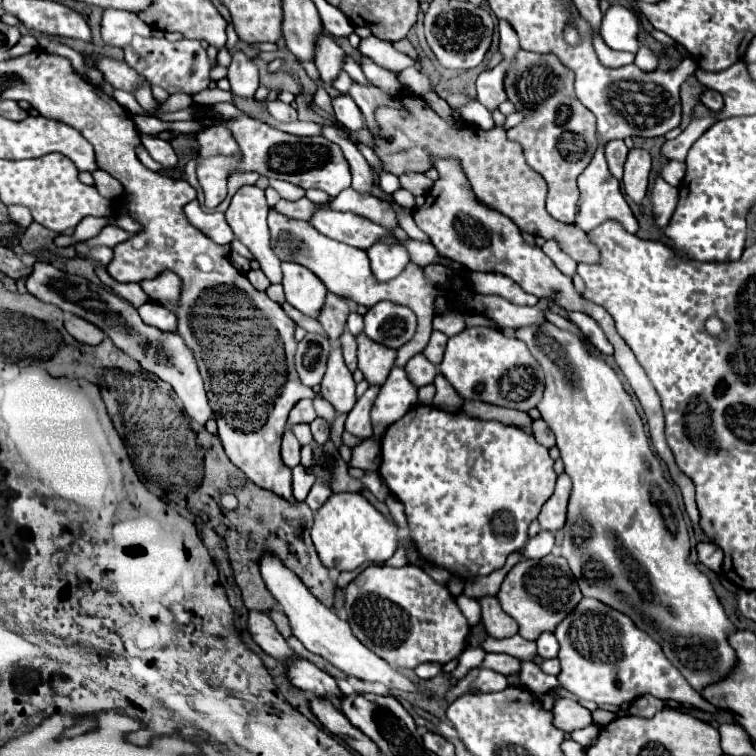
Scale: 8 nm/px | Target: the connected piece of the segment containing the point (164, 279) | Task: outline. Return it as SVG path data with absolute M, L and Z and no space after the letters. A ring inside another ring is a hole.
M163 270L155 278L151 278L151 280L141 280L139 286L149 296L151 302L157 302L157 304L165 306L171 312L175 312L179 308L183 280L175 272Z

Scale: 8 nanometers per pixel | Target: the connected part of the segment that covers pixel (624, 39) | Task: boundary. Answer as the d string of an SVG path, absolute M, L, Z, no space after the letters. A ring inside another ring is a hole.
M613 4L603 16L601 36L605 44L613 50L627 50L637 54L639 50L637 32L639 32L639 22L635 14L621 4Z

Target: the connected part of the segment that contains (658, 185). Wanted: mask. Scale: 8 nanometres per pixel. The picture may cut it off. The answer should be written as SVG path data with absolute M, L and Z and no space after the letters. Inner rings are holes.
M657 178L653 184L653 212L655 212L655 224L663 228L679 200L679 190L671 184L667 184L663 178Z

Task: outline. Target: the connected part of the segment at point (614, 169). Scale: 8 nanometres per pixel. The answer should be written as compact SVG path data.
M609 140L609 142L605 144L607 164L609 164L611 174L613 174L617 180L623 178L623 160L627 158L627 152L629 152L629 148L625 146L623 140Z

